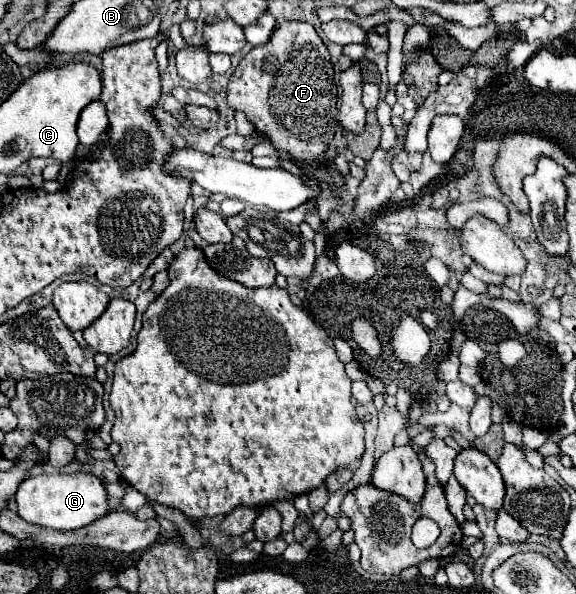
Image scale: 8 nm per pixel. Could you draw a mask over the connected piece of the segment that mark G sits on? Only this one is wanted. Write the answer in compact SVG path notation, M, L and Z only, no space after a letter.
M53 473L53 475L31 475L27 477L17 493L19 517L31 525L53 529L53 531L75 531L91 525L95 519L107 513L107 495L99 477L91 473Z

